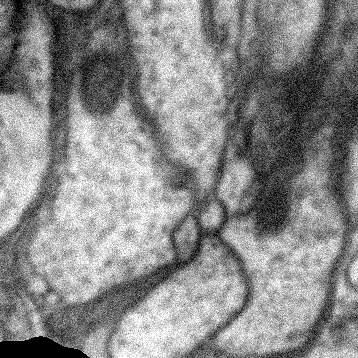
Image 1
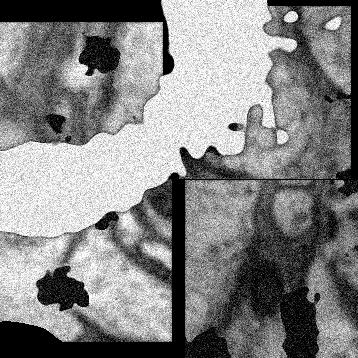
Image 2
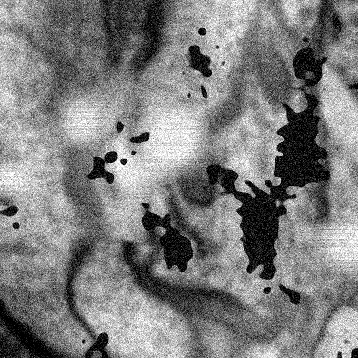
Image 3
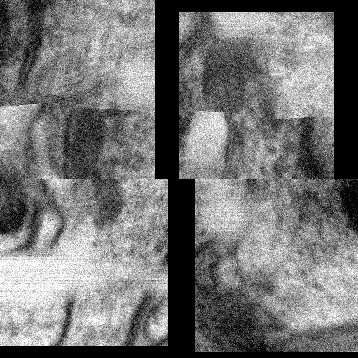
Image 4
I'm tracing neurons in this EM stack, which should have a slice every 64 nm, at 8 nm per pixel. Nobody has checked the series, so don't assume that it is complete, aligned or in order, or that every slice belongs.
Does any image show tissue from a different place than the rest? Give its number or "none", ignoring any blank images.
none

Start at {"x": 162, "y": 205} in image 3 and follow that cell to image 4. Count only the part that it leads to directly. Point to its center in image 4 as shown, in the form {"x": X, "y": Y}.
{"x": 47, "y": 227}

